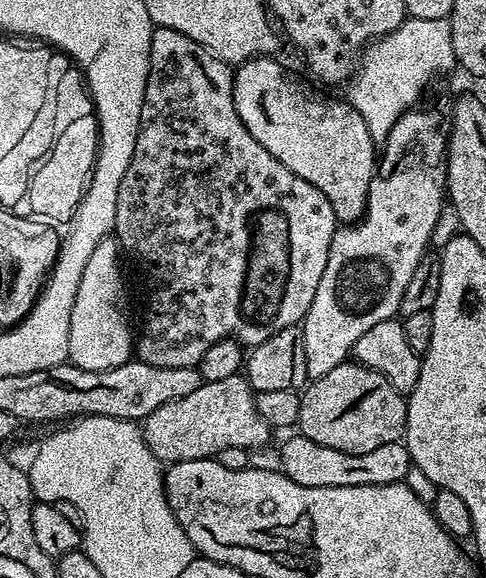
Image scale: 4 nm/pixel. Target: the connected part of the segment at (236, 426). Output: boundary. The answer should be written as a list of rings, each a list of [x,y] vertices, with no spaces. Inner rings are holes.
[[[243,375],[222,378],[222,382],[202,382],[194,394],[158,406],[142,421],[144,441],[157,460],[165,465],[215,458],[226,446],[260,448],[268,440],[270,425],[256,408],[256,398]]]

